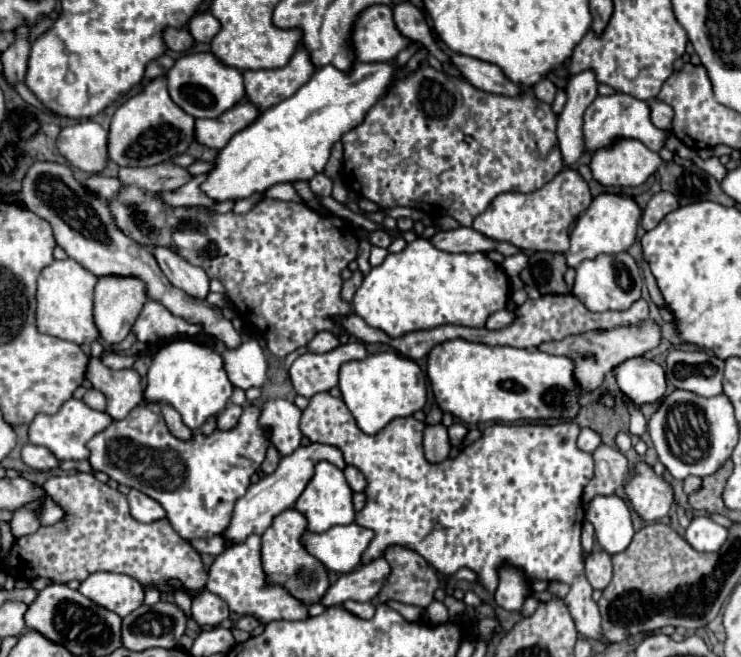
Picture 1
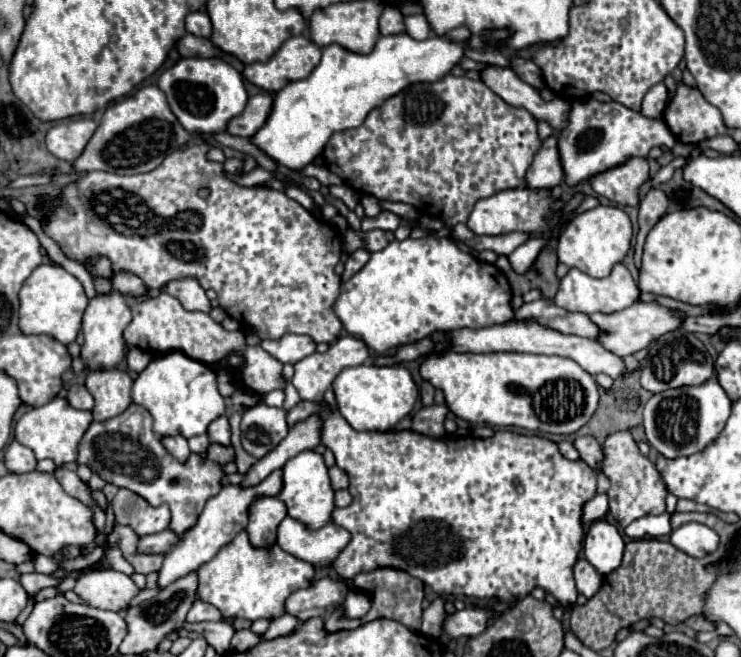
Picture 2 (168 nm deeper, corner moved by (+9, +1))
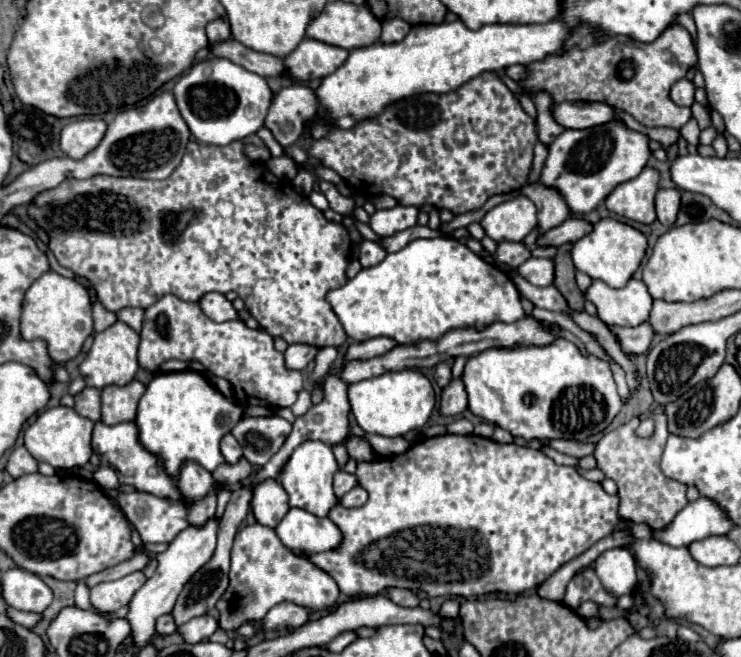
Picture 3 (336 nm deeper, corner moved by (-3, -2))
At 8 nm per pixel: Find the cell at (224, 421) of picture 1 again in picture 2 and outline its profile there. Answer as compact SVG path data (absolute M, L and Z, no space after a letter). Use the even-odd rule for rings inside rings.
M218 417L216 421L212 421L212 425L208 427L208 439L216 445L230 445L230 425L226 417Z

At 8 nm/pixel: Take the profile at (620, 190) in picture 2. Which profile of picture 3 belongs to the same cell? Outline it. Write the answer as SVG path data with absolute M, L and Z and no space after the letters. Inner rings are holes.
M646 166L634 180L622 182L606 198L606 208L618 216L630 218L634 222L650 224L656 220L654 196L658 192L660 172Z

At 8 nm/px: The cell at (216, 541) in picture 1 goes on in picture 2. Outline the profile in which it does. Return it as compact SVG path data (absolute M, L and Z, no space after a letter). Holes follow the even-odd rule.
M166 529L162 533L154 533L154 535L146 535L138 539L138 547L136 551L142 555L152 555L152 553L166 553L174 543L176 543L176 533Z

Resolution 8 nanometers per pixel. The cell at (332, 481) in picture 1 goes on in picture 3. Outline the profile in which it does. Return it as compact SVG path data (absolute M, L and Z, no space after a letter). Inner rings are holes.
M312 440L300 444L280 472L280 482L290 496L290 506L302 508L318 518L328 516L328 512L338 504L338 496L334 494L334 488L332 488L332 478L336 470L338 470L338 462L330 446L326 446L324 442L312 442Z

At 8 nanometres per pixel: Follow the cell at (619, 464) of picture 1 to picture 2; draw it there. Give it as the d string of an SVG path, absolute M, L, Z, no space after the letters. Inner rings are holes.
M590 435L576 437L576 439L574 439L574 447L578 449L580 457L582 457L592 469L600 469L602 451L600 451L600 443L598 443L594 437L590 437Z

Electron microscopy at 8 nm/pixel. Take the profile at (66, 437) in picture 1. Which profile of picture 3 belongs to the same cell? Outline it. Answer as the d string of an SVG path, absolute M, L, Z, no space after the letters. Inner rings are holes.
M66 406L48 408L26 428L24 446L38 462L48 462L54 468L68 470L74 466L84 466L92 456L92 446L90 446L92 428L94 422L80 416L74 408L66 408Z

